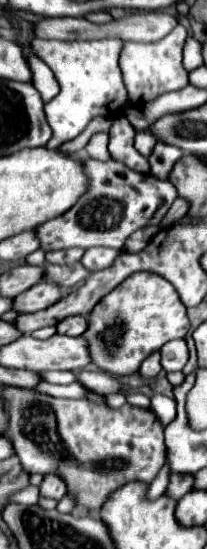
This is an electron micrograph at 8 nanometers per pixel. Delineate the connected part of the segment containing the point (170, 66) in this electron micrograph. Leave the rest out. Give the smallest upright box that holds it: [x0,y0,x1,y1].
[120,24,188,104]

